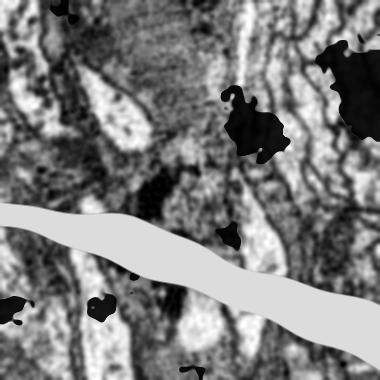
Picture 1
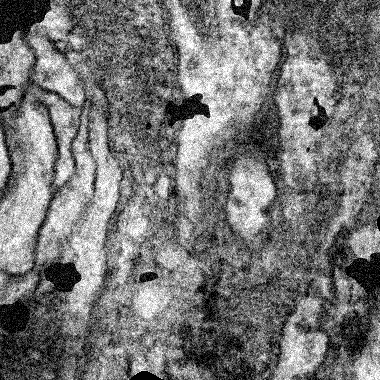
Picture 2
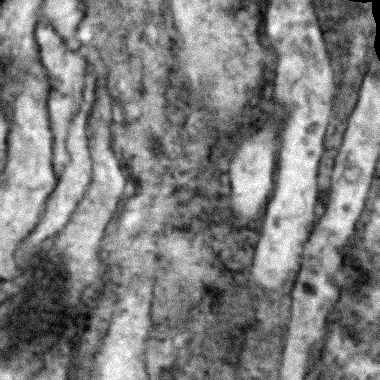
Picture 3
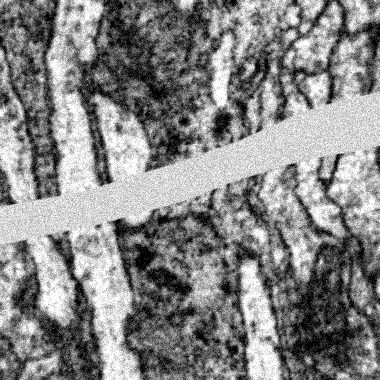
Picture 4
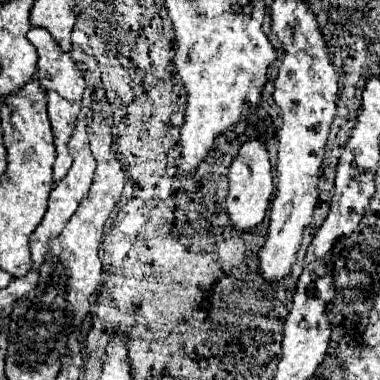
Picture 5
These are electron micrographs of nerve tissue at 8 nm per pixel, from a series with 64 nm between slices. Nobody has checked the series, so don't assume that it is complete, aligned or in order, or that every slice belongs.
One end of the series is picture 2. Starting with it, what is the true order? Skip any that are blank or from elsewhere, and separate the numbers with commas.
2, 5, 3, 4, 1

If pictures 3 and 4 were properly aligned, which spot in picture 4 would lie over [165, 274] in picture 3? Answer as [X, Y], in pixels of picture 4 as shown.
[229, 302]

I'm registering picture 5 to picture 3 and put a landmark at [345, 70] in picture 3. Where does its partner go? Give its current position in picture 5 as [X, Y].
[347, 73]

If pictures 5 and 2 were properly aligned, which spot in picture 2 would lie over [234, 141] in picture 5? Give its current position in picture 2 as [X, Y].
[229, 144]

